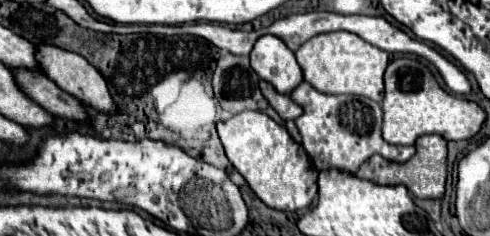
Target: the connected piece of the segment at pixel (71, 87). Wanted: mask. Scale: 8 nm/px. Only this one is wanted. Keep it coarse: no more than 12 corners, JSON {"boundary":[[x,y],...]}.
{"boundary":[[36,45],[42,73],[104,113],[118,111],[104,77],[82,55]]}

